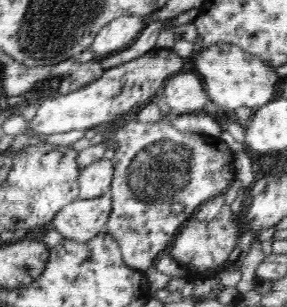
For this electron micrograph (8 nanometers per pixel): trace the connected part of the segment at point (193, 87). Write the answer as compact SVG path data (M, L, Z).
M177 72L166 79L159 96L170 107L170 115L205 111L208 95L202 79L195 72Z

